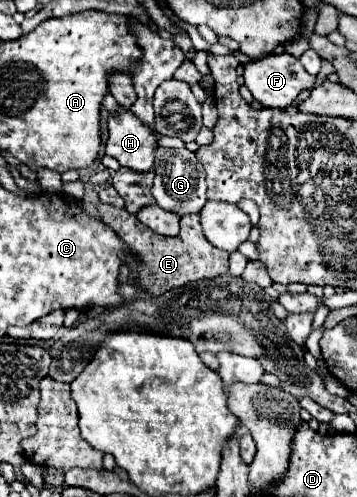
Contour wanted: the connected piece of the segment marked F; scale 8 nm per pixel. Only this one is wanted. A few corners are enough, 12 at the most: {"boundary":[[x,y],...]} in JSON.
{"boundary":[[288,53],[244,63],[244,85],[284,109],[316,77]]}

